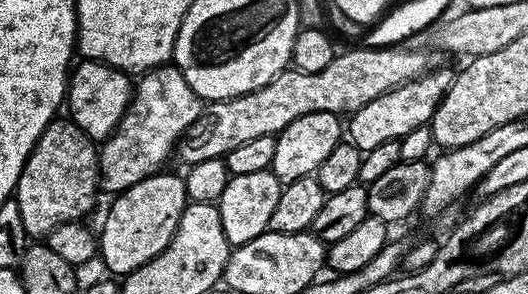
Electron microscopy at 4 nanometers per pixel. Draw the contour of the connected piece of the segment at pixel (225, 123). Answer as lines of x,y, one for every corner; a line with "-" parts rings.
361,48
339,53
320,72
300,72
287,68
278,73
264,88
225,98
219,102
207,101
202,114
184,132
178,141
176,158
187,167
200,164
200,160
225,158
232,148
253,140
255,136
279,135
292,120
308,116
308,112
332,112
339,116
349,115
364,104
376,100
384,92
405,82
419,78
431,69
430,58
422,50
406,48

